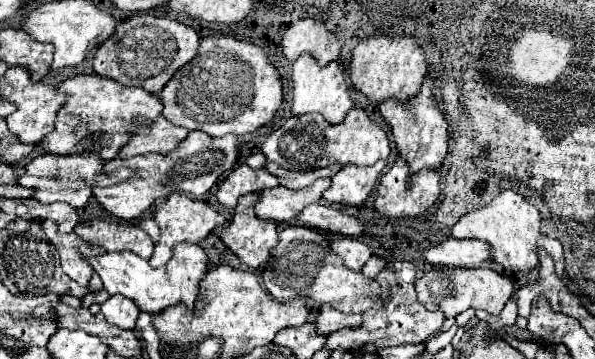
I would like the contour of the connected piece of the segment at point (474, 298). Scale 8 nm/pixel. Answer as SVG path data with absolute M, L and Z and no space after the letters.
M437 266L431 272L425 272L415 282L415 292L419 302L425 306L433 306L445 314L445 318L455 318L459 312L467 308L483 308L489 314L499 314L513 294L513 280L501 272L491 268L453 268L453 266Z

